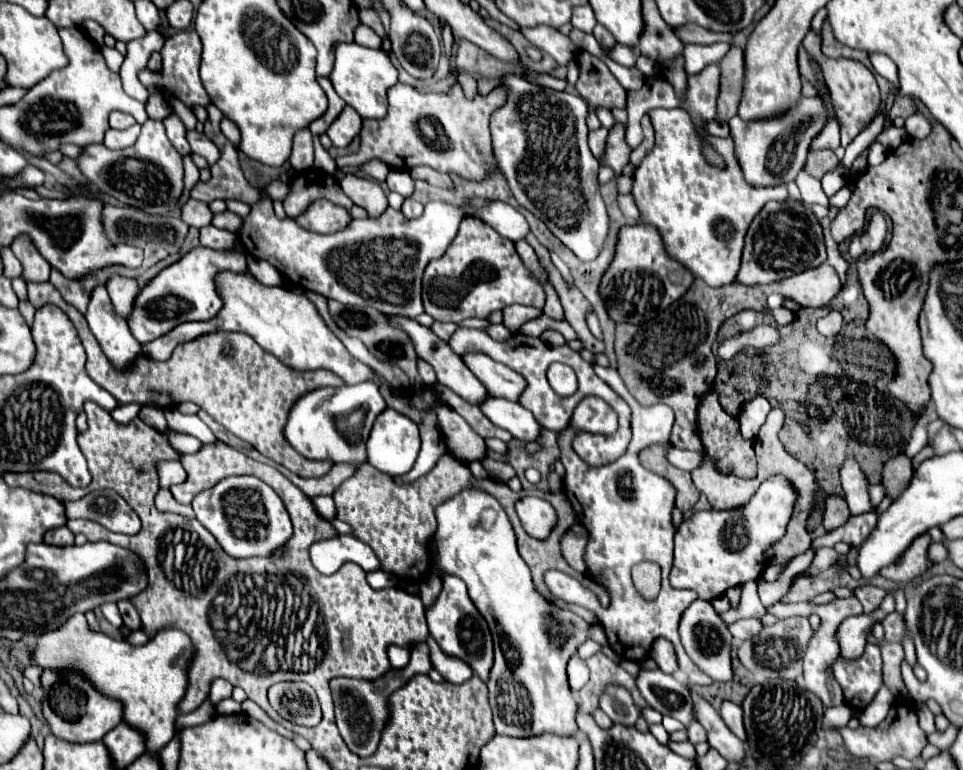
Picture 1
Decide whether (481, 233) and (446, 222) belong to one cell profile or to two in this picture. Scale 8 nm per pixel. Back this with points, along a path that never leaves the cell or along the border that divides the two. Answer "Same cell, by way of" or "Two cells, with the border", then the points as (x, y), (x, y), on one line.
Two cells, with the border (433, 260), (438, 260), (446, 254), (452, 241), (458, 234), (461, 222), (466, 217), (475, 217), (477, 220), (487, 223), (502, 237), (515, 242)

